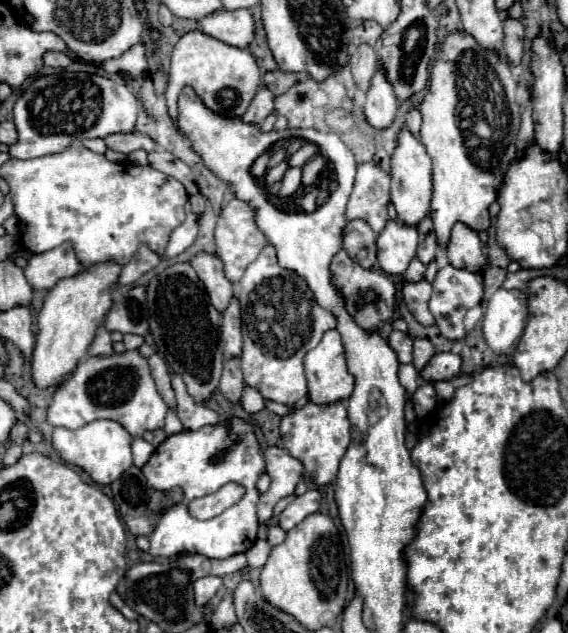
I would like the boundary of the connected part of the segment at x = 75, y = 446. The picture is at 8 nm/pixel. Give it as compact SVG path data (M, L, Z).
M95 420L79 430L55 428L53 432L53 448L57 450L61 460L85 470L97 486L109 486L133 464L131 440L131 434L113 420Z

